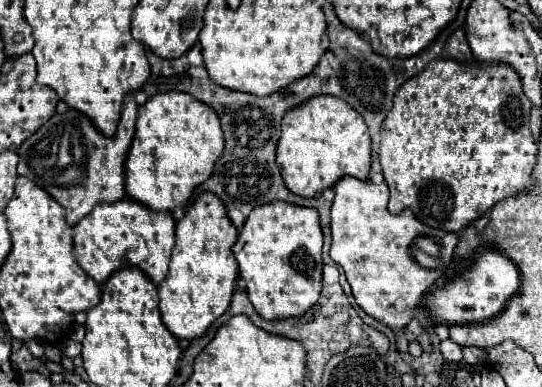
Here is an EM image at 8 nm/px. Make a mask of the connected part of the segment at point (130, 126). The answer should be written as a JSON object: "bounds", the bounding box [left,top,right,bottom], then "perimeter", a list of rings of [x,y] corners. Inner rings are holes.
{"bounds":[18,94,138,226],"perimeter":[[[132,94],[124,102],[122,118],[112,138],[102,136],[90,118],[78,110],[70,108],[64,114],[52,116],[38,132],[34,132],[34,136],[30,136],[18,148],[18,174],[34,180],[40,188],[44,188],[66,210],[66,222],[70,226],[76,226],[86,214],[92,212],[94,206],[116,202],[126,196],[124,162],[136,132],[136,112],[138,104]]]}

